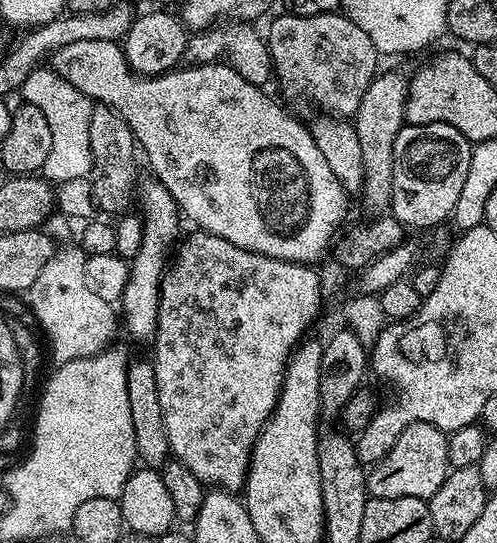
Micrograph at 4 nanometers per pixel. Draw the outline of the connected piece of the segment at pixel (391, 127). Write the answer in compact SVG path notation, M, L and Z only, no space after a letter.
M385 71L373 76L359 109L353 116L359 149L363 153L363 185L359 199L365 202L370 216L377 217L390 210L393 201L393 170L395 169L395 137L406 126L405 102L409 96L409 79L401 71Z

